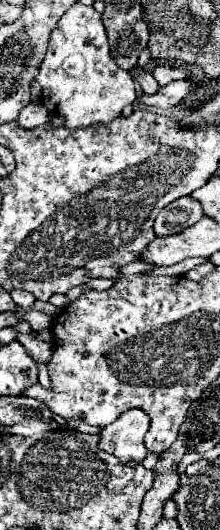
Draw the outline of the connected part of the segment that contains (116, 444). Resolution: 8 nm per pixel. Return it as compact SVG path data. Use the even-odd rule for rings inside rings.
M134 407L130 411L124 411L114 423L106 425L100 431L100 449L106 453L116 455L126 461L142 461L146 457L146 445L144 435L150 427L150 417Z

